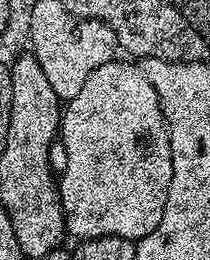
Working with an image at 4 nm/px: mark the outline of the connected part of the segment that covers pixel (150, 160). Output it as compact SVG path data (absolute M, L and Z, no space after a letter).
M113 58L110 63L98 66L98 70L94 70L94 74L90 74L90 78L86 78L82 90L78 90L78 94L74 94L74 98L67 101L62 108L58 143L66 150L66 166L58 176L58 195L60 206L64 209L64 227L67 235L76 236L77 241L97 240L102 236L117 236L129 242L138 241L156 229L160 221L161 207L166 202L166 194L172 177L172 151L170 150L168 128L164 125L164 115L160 109L158 94L154 90L154 86L150 86L143 71L135 63L132 64L123 64L120 58Z

